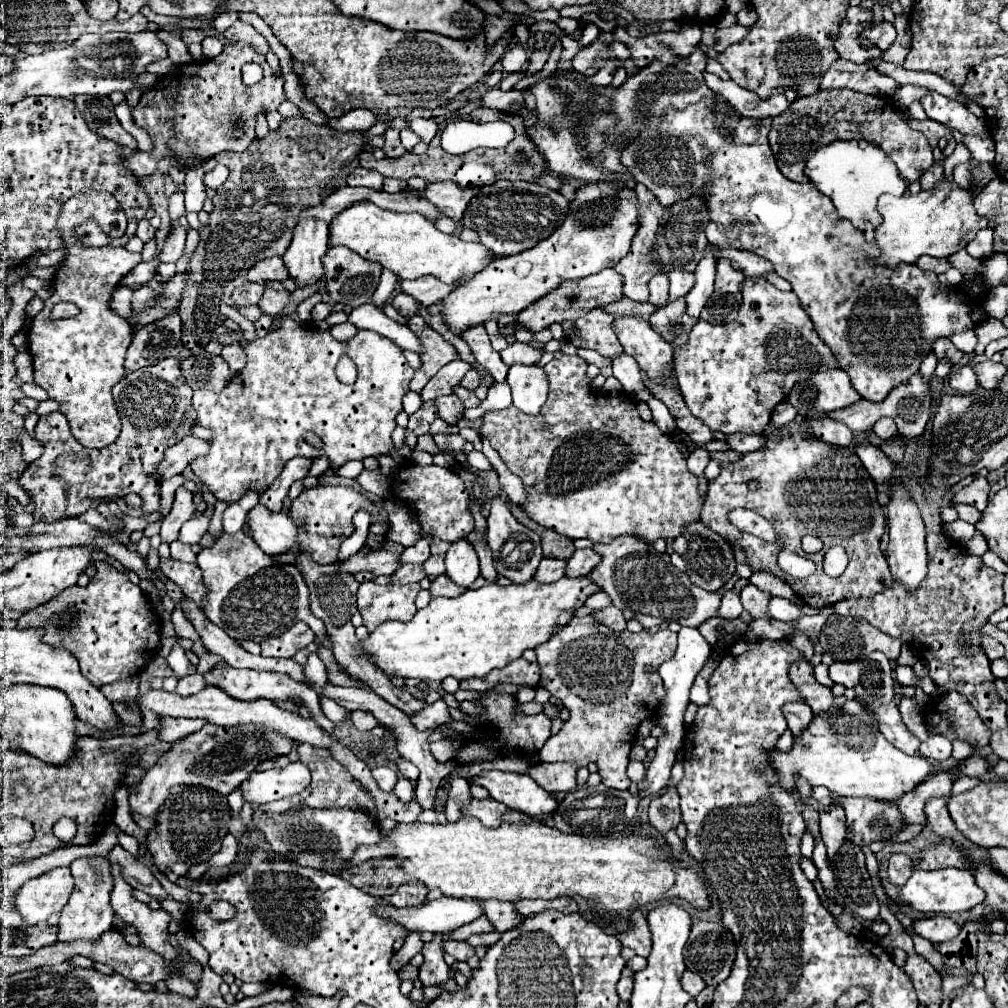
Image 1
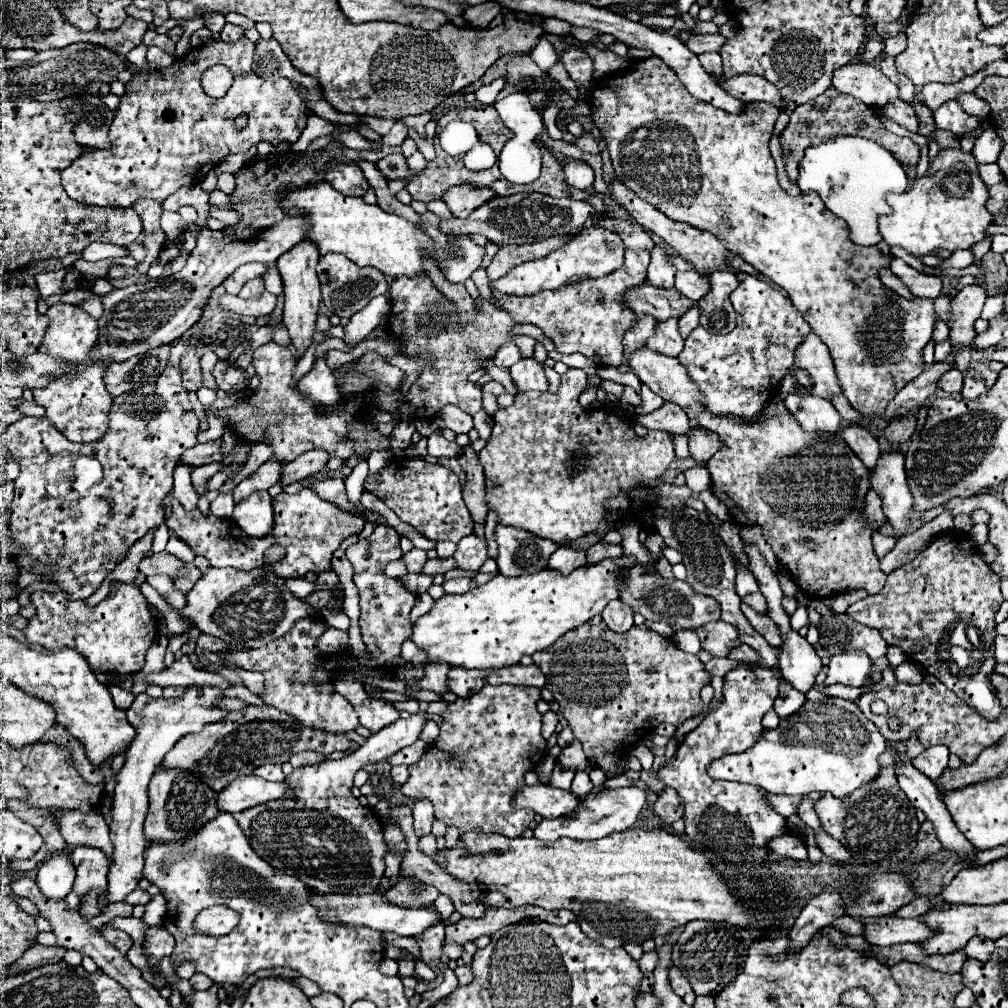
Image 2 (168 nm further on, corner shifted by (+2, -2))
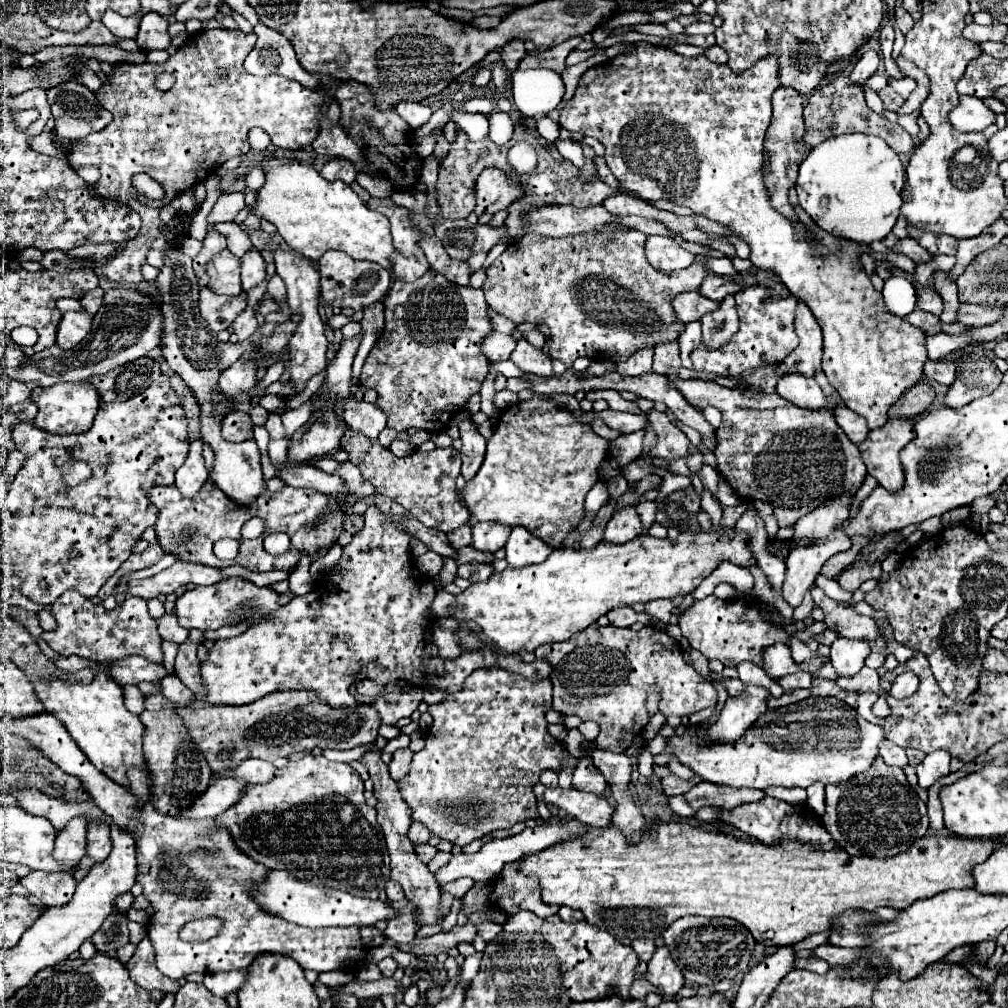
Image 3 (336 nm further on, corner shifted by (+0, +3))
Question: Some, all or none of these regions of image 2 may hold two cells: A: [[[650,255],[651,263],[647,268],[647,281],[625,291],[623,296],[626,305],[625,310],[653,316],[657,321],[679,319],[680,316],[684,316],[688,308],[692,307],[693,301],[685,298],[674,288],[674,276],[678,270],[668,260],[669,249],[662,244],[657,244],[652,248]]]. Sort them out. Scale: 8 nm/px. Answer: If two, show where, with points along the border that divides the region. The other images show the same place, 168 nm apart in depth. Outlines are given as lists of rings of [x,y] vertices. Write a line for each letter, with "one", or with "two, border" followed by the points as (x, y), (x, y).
A: two, border (646, 283), (648, 282), (656, 287), (673, 288)

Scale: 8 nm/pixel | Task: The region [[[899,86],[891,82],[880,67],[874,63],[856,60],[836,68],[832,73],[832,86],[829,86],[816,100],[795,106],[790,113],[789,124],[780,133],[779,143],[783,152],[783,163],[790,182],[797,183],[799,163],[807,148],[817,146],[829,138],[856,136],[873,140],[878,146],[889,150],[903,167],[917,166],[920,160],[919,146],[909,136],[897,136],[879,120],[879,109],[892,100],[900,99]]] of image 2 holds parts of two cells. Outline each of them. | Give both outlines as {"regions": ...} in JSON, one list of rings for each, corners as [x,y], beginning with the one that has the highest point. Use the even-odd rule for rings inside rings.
{"regions":[[[[859,59],[854,63],[845,64],[845,66],[836,68],[832,73],[832,85],[839,92],[854,96],[866,104],[866,106],[878,110],[883,108],[888,102],[901,98],[897,83],[891,82],[891,80],[883,74],[880,67],[875,66],[874,63],[866,63]]],[[[829,86],[816,100],[810,100],[805,104],[795,106],[790,113],[789,124],[780,133],[779,143],[783,152],[783,163],[790,182],[797,183],[799,176],[799,163],[803,160],[807,148],[817,146],[829,140],[829,138],[856,136],[873,140],[878,146],[889,150],[893,157],[903,167],[917,166],[920,160],[919,146],[909,136],[897,136],[885,127],[879,120],[880,111],[870,108],[854,96],[839,92],[834,86]]]]}

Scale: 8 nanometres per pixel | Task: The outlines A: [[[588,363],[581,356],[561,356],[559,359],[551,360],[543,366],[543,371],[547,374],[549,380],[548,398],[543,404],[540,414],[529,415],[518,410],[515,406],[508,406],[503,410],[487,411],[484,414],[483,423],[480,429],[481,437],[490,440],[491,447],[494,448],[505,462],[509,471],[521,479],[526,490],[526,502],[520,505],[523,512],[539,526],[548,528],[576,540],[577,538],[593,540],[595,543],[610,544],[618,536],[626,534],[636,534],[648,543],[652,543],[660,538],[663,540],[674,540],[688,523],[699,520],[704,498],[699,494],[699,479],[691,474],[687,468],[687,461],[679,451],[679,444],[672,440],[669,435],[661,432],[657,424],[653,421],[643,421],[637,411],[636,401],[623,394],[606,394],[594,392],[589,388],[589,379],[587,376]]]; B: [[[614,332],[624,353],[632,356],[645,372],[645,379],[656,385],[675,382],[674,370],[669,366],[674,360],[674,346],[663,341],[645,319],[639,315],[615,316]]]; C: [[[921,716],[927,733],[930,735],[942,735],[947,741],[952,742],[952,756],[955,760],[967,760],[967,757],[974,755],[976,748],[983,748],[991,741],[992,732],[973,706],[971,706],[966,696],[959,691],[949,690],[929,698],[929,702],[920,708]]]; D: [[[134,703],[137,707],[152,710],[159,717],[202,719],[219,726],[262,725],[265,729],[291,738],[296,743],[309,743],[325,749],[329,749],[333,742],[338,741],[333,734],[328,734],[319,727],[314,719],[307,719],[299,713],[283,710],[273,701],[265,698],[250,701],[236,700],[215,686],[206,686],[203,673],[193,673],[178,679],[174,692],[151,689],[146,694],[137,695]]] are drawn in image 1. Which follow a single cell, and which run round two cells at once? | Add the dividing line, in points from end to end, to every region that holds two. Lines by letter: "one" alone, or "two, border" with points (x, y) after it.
A: one
B: one
C: two, border (952, 742), (955, 739), (962, 739), (967, 741), (974, 749)
D: two, border (205, 686), (195, 693), (186, 696), (174, 692)

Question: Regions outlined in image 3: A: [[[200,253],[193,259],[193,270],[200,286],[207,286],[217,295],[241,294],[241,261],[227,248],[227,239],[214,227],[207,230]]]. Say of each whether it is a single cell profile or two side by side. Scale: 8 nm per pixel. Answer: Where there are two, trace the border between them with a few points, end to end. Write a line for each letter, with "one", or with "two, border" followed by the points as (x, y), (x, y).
A: two, border (226, 248), (221, 250), (205, 266), (207, 285)

